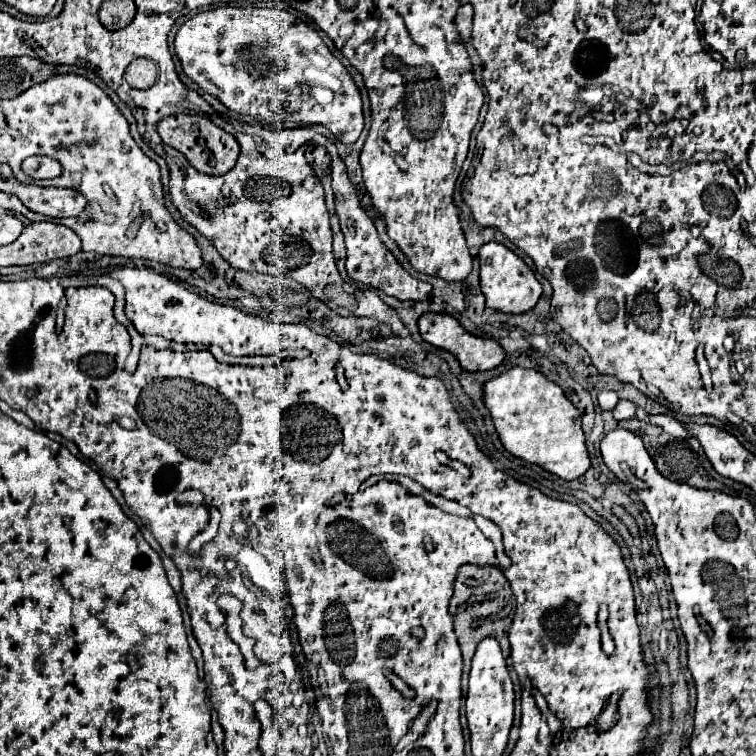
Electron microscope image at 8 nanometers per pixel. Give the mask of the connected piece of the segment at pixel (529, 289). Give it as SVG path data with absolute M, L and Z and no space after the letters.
M490 241L480 249L480 287L486 295L486 305L502 313L526 313L534 309L542 295L542 285L538 283L534 271L508 247Z

